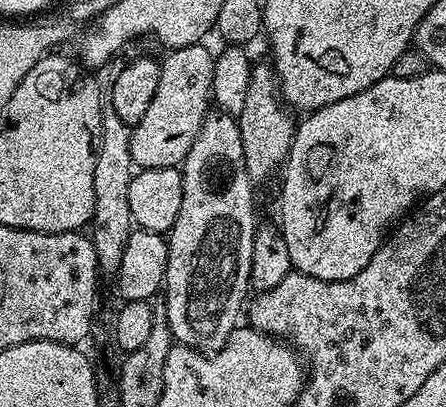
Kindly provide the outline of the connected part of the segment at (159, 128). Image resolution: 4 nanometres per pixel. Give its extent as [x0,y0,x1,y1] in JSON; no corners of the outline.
[131,44,215,169]

